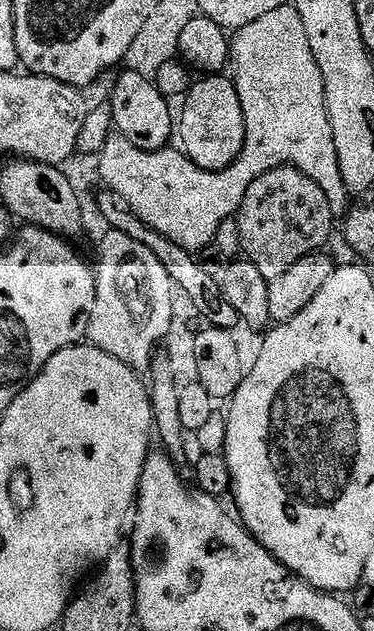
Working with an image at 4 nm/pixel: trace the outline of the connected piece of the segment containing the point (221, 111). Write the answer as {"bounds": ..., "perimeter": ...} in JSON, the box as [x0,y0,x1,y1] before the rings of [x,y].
{"bounds":[178,74,246,171],"perimeter":[[[209,74],[200,77],[191,84],[188,92],[183,96],[184,108],[178,111],[178,143],[188,160],[207,171],[221,171],[229,167],[246,149],[246,121],[244,120],[244,100],[238,97],[235,82],[227,74]]]}

